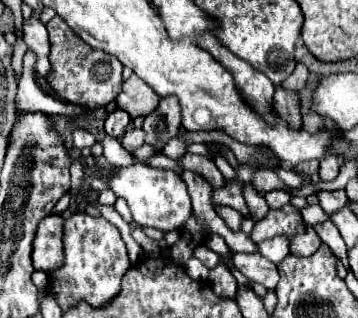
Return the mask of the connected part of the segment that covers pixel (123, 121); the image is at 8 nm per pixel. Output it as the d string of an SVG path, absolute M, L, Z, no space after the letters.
M114 109L112 113L108 113L106 117L106 123L104 123L104 131L112 137L118 137L126 131L126 127L130 125L132 117L126 113L126 111L120 111L120 109Z

